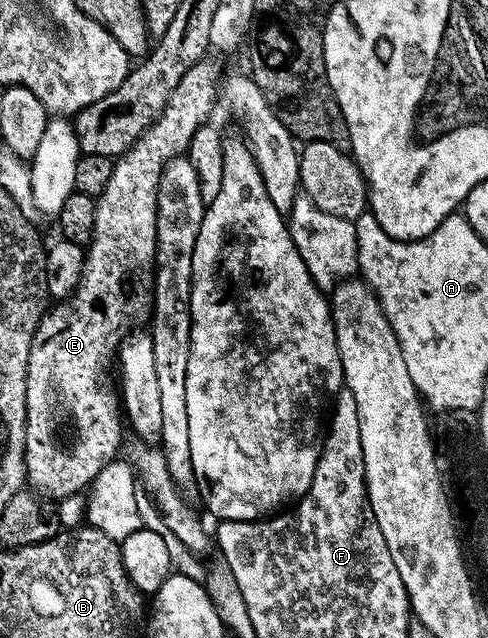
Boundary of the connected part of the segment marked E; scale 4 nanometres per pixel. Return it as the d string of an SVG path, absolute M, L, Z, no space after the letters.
M203 59L189 68L181 76L181 84L173 88L169 104L163 113L151 123L146 132L134 144L114 159L112 175L102 195L95 204L95 223L93 236L85 250L83 271L79 286L73 297L48 309L35 333L35 339L29 352L29 368L25 388L25 464L27 465L27 482L34 493L47 500L62 500L71 494L86 491L95 477L116 457L119 441L125 432L117 402L103 391L99 377L103 369L112 364L119 349L121 335L124 333L123 321L127 314L123 309L127 302L123 299L123 285L134 270L143 270L155 261L157 244L157 192L163 170L173 159L188 153L191 137L208 125L211 109L217 102L217 78L215 66L211 60Z

